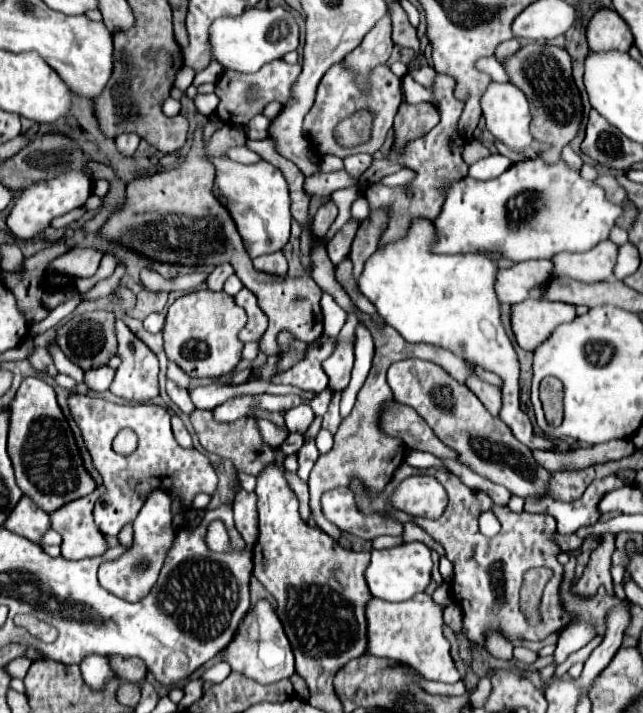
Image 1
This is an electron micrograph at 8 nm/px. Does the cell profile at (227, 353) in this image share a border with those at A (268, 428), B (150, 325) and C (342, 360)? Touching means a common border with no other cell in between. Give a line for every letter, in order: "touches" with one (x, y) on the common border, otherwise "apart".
A: apart
B: touches (164, 323)
C: apart

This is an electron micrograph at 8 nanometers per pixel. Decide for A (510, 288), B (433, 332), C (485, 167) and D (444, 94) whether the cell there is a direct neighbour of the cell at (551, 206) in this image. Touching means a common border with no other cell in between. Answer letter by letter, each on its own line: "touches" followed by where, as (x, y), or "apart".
A: touches (533, 259)
B: touches (456, 252)
C: touches (490, 178)
D: touches (444, 194)

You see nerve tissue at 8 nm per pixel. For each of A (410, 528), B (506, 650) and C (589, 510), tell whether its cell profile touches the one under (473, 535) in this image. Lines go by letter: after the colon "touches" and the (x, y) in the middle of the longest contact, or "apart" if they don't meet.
A: touches (431, 536)
B: touches (496, 635)
C: touches (545, 514)

